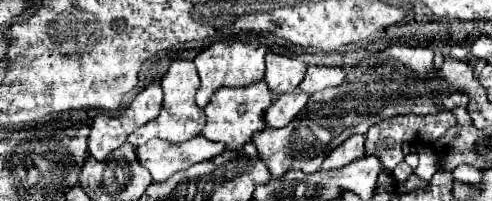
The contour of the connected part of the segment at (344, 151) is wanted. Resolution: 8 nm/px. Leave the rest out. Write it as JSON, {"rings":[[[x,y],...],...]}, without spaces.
{"rings":[[[352,136],[346,142],[342,142],[328,158],[324,158],[322,168],[340,168],[348,162],[352,162],[356,156],[364,156],[364,136]]]}

